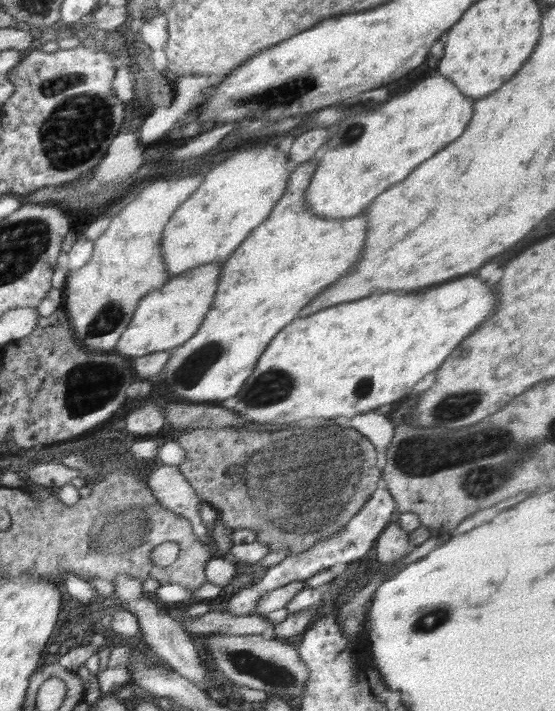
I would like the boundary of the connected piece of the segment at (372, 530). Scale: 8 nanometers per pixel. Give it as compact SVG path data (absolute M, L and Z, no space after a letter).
M378 489L373 492L372 498L365 504L362 511L343 530L337 532L337 534L331 534L328 540L322 540L322 542L311 546L309 550L305 550L301 554L296 556L288 555L280 563L268 568L265 576L258 582L248 586L248 588L240 589L227 600L227 612L237 617L254 616L257 603L261 600L263 594L277 590L277 588L294 581L305 581L314 574L322 572L322 570L328 570L334 564L348 565L356 560L366 560L366 556L370 556L370 552L374 552L374 548L377 547L378 539L381 538L385 528L398 520L399 512L397 509L398 506L394 500L394 495L388 489Z

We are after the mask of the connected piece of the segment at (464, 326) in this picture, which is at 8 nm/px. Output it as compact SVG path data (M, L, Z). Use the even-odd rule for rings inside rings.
M464 276L460 280L430 288L426 294L420 292L398 296L394 292L386 292L326 308L304 320L298 316L298 320L294 320L286 332L281 331L282 336L278 336L278 340L275 336L266 347L253 374L236 395L238 402L229 410L242 415L249 422L294 424L310 416L320 416L321 419L346 416L350 419L360 412L400 400L426 374L438 370L456 346L496 312L496 300L494 286L488 286L476 276Z

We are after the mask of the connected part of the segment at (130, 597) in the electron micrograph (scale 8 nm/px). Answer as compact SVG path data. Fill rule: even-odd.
M119 574L112 578L112 583L116 588L114 604L119 606L119 604L126 603L127 612L132 613L137 618L146 645L153 653L157 654L158 659L162 659L165 666L189 679L198 688L209 689L212 686L212 680L208 676L206 663L199 657L197 639L188 634L174 618L166 615L164 610L158 608L160 603L152 595L142 591L142 580L139 578L134 578L129 574Z

